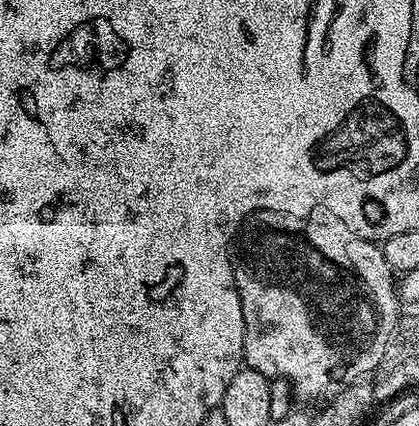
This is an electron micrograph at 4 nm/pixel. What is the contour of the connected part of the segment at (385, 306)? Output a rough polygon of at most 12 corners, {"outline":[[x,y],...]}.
{"outline":[[258,210],[244,362],[297,403],[378,368],[402,315],[371,238]]}

